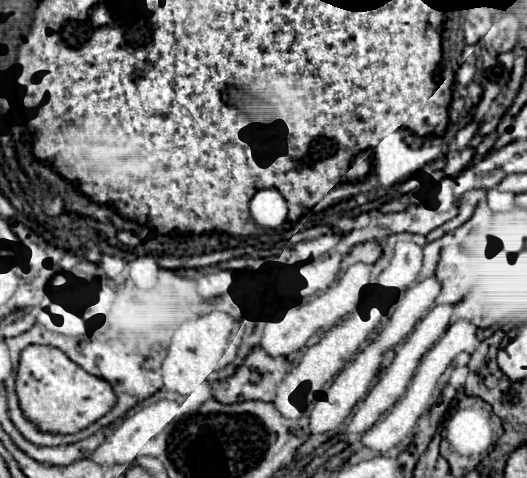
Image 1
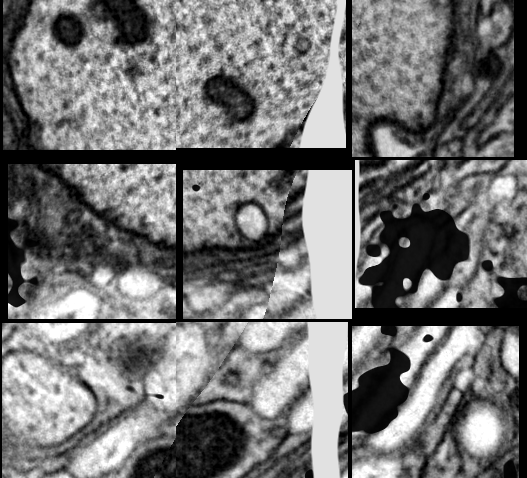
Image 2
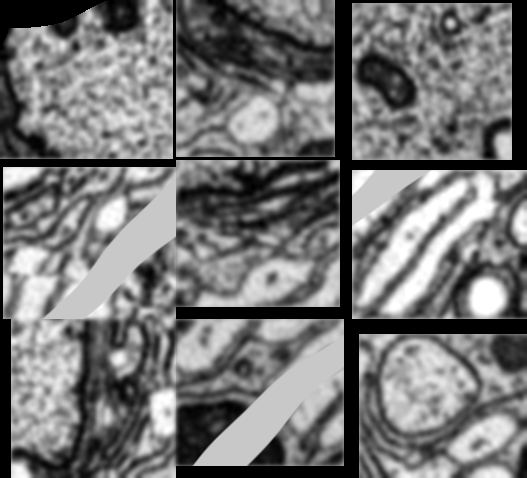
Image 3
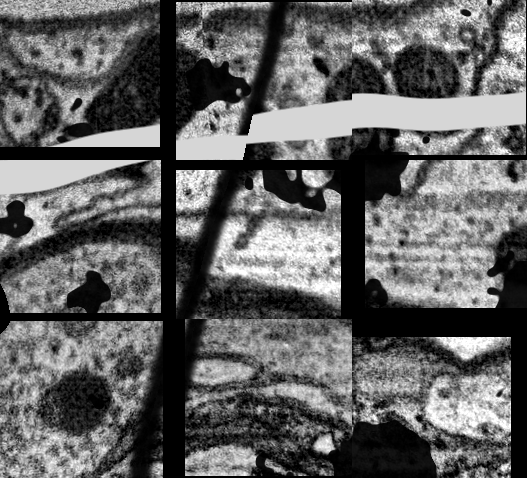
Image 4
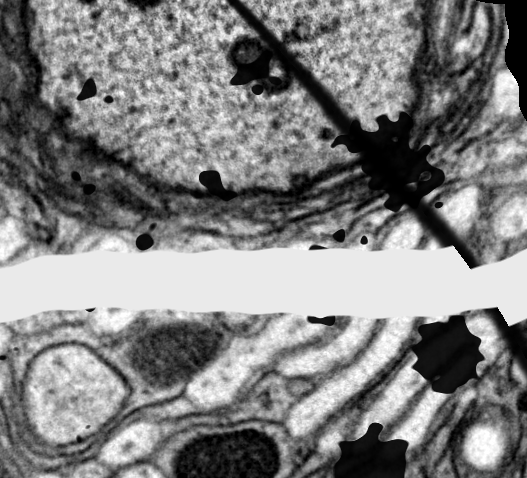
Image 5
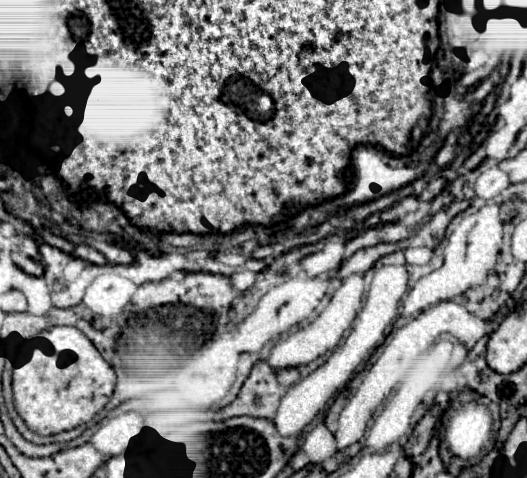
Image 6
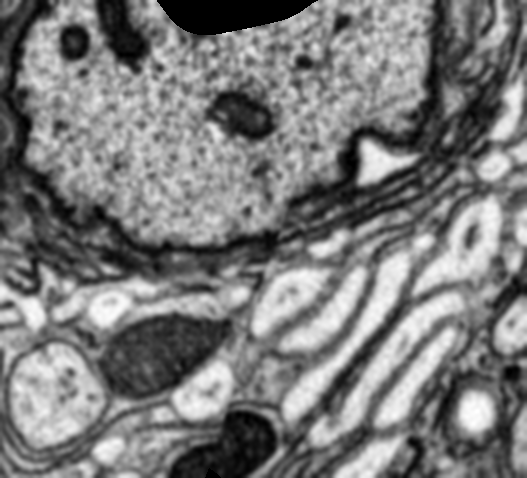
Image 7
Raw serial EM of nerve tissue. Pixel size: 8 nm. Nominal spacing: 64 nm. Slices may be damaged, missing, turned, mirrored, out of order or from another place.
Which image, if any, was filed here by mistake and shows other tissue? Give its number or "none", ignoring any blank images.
4

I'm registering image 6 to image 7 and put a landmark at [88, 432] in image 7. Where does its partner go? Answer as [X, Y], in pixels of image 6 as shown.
[92, 418]

